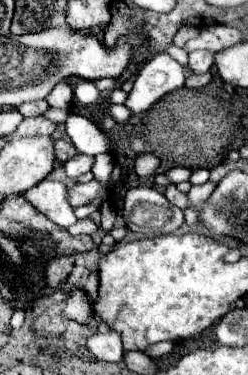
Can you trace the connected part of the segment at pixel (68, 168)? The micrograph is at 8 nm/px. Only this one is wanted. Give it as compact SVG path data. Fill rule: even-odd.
M77 154L73 156L71 160L65 162L65 172L69 178L79 178L81 174L89 172L91 166L93 166L93 156L87 156L87 154Z

